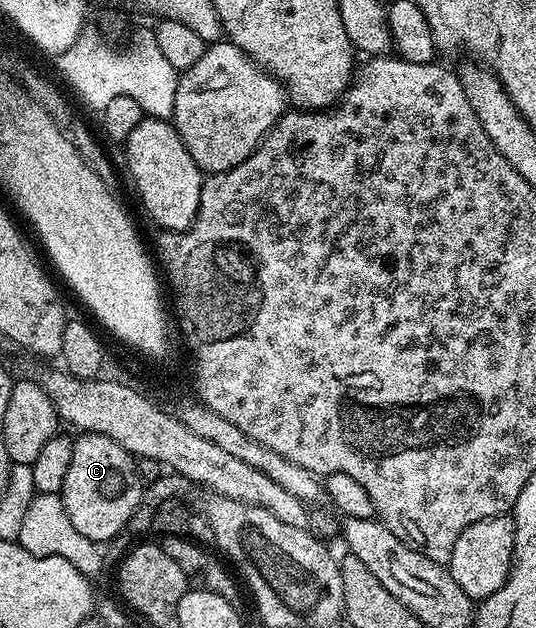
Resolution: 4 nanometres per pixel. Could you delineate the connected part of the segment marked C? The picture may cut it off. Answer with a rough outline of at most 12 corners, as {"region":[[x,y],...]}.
{"region":[[102,434],[74,441],[60,497],[104,544],[142,505],[134,455]]}

